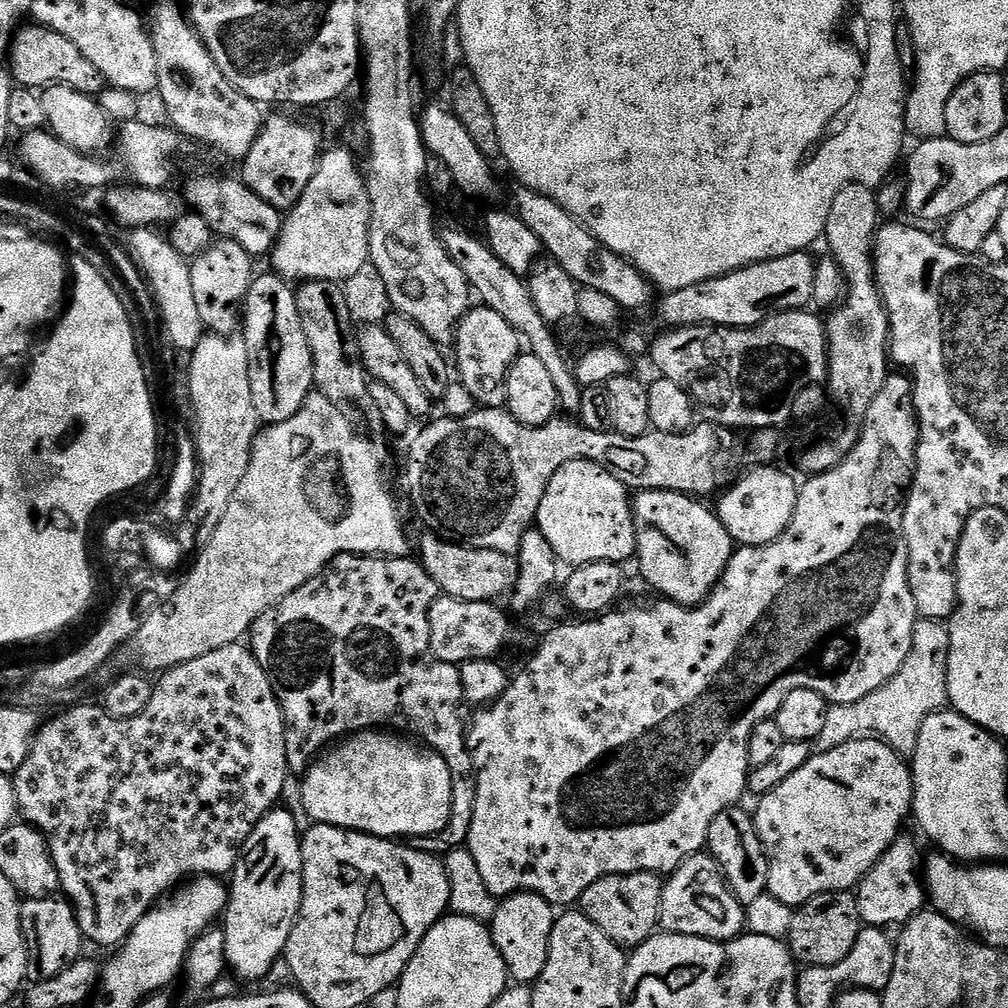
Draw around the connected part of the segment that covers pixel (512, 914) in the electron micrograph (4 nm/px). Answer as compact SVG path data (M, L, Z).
M515 892L497 903L496 913L490 921L492 941L499 950L511 979L517 985L531 985L542 974L548 957L548 943L552 937L553 923L553 905L547 904L544 899L532 892Z

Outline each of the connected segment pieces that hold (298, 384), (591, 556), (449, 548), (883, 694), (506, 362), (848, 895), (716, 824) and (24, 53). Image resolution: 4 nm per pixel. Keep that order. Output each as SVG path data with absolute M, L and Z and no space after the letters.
M257 275L242 305L242 335L248 351L250 394L254 398L257 421L267 426L286 422L314 391L312 355L298 318L296 293L289 281L275 275Z
M589 460L566 462L550 478L538 506L535 527L540 529L561 565L630 561L636 553L636 528L629 489L601 464Z
M435 534L424 535L428 536L420 540L418 560L443 595L466 602L496 602L500 595L504 596L509 591L514 576L514 564L509 557L492 550L467 548L465 544L445 540Z
M917 619L914 626L914 638L912 639L912 649L906 658L906 662L890 678L890 682L883 684L874 694L866 694L853 704L838 704L829 707L826 714L826 726L822 726L822 734L814 741L816 752L834 750L834 746L842 746L851 740L859 740L864 737L879 738L885 744L889 744L895 752L901 756L911 757L912 751L916 749L918 734L922 722L931 712L941 711L948 700L948 629L939 620Z
M483 306L473 307L456 325L455 348L455 375L473 396L475 403L486 408L504 408L508 398L508 371L522 352L522 338L513 330L510 322L506 322L502 314L494 314L494 310Z
M851 891L827 892L810 898L793 911L786 937L788 951L797 965L810 968L829 968L854 950L862 925L856 906L856 897Z
M737 806L722 810L722 814L710 822L706 848L712 859L720 865L720 875L724 877L728 888L740 899L741 904L747 906L768 891L768 859L756 833L755 819L749 813L747 816L742 809Z
M35 22L29 23L29 25L29 28L17 27L10 43L6 64L7 67L12 67L10 75L13 81L19 87L33 90L43 90L50 87L51 84L65 84L87 96L99 97L106 87L104 79L97 68L82 54L82 50L78 50L78 46L74 46L74 42L70 42L70 38L58 34L55 28L43 28L41 24Z

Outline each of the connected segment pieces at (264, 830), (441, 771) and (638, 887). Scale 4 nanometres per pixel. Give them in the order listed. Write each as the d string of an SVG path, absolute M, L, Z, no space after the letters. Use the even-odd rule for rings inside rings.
M283 806L266 813L254 826L236 869L230 873L228 907L222 917L222 933L225 940L225 958L231 975L237 981L260 980L284 955L284 947L296 925L300 903L304 897L304 871L302 870L302 832L296 829L296 820Z
M388 730L358 732L341 739L309 763L302 780L304 785L300 788L300 800L308 811L309 821L318 824L329 824L335 828L348 828L352 832L365 832L367 836L399 841L413 836L436 836L452 817L450 766L446 766L443 758L431 748Z
M635 872L621 876L607 876L594 882L583 892L579 907L609 938L625 950L634 950L657 931L660 923L660 893L662 880L654 872Z

